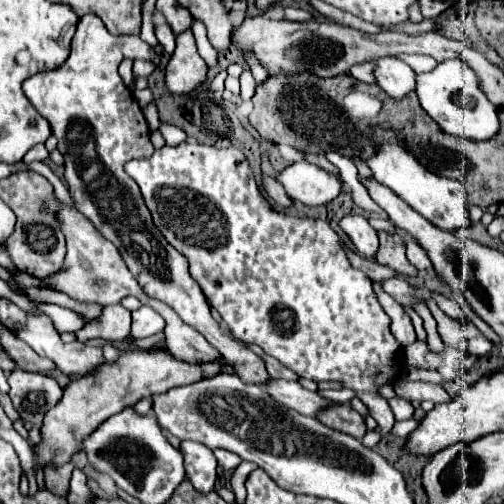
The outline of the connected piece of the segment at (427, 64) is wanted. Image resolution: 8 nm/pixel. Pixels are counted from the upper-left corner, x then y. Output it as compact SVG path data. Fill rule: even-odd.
M396 54L396 58L402 58L402 62L406 62L408 66L412 66L418 74L434 70L434 66L438 64L434 58L430 58L430 56L418 56L418 54Z

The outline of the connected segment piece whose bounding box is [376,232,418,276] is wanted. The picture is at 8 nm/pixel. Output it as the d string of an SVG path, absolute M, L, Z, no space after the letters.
M378 232L378 236L380 236L380 250L376 254L376 262L390 266L404 276L416 276L418 270L408 262L402 238L398 234L386 234L386 232Z

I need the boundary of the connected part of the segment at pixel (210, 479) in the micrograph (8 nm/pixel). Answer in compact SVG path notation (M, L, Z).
M180 442L186 478L200 494L212 492L216 482L216 458L210 448L198 442Z

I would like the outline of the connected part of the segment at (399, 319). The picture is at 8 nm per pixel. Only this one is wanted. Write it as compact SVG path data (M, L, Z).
M374 282L374 292L378 296L378 302L380 306L384 306L384 312L392 318L392 334L398 338L398 342L402 346L408 346L412 342L416 342L416 334L414 334L414 326L412 326L412 320L410 316L406 314L406 310L390 296L384 292L382 284L380 282Z

